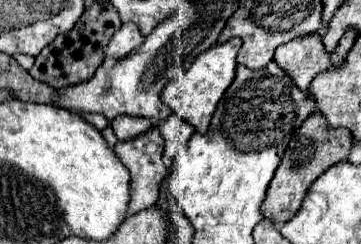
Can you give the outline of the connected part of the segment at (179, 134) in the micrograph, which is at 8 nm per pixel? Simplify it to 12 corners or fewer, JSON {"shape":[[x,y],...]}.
{"shape":[[172,113],[162,121],[164,155],[174,159],[188,147],[194,129]]}

